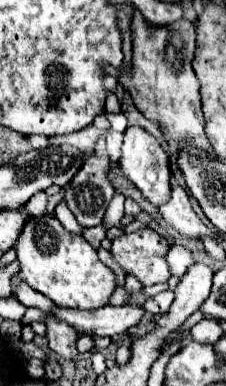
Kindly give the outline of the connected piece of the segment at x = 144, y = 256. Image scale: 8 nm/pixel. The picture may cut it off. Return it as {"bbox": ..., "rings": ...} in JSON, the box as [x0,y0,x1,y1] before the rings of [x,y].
{"bbox":[112,227,170,285],"rings":[[[144,227],[134,233],[124,233],[112,241],[112,257],[126,271],[134,275],[142,285],[168,283],[170,271],[164,259],[168,241],[156,231]]]}

